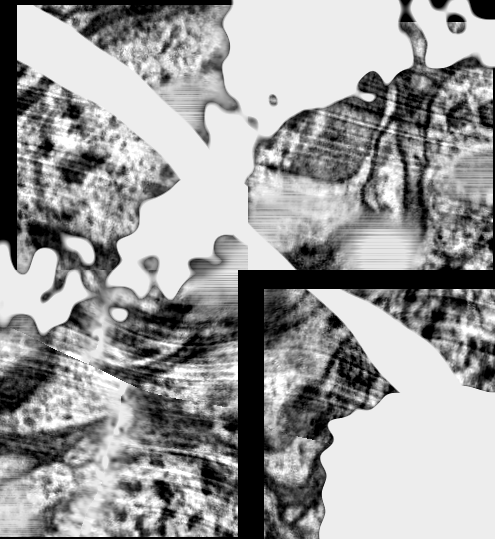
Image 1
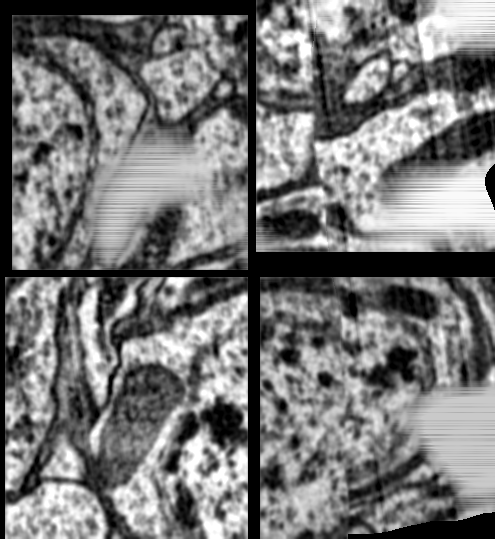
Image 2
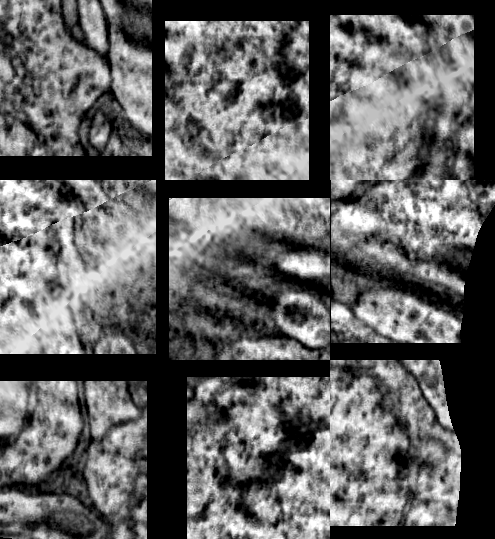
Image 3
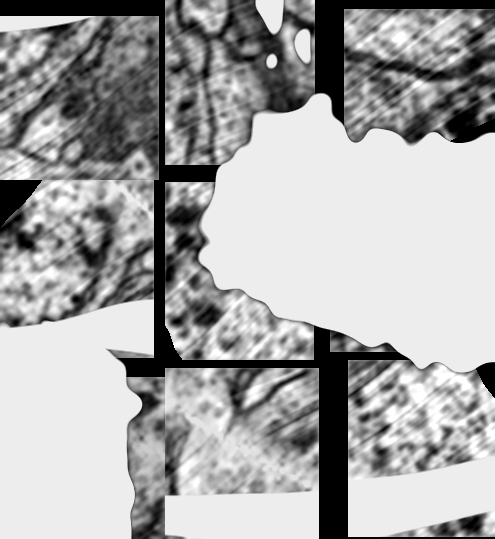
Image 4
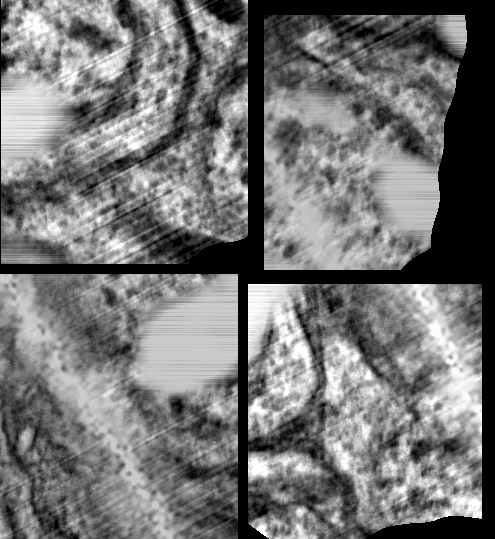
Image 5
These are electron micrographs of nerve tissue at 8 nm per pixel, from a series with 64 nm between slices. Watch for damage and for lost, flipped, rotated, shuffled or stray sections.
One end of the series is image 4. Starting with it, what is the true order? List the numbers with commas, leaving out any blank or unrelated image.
4, 3, 5, 1, 2

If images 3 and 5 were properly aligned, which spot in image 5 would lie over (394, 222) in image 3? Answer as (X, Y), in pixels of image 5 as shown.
(137, 216)

